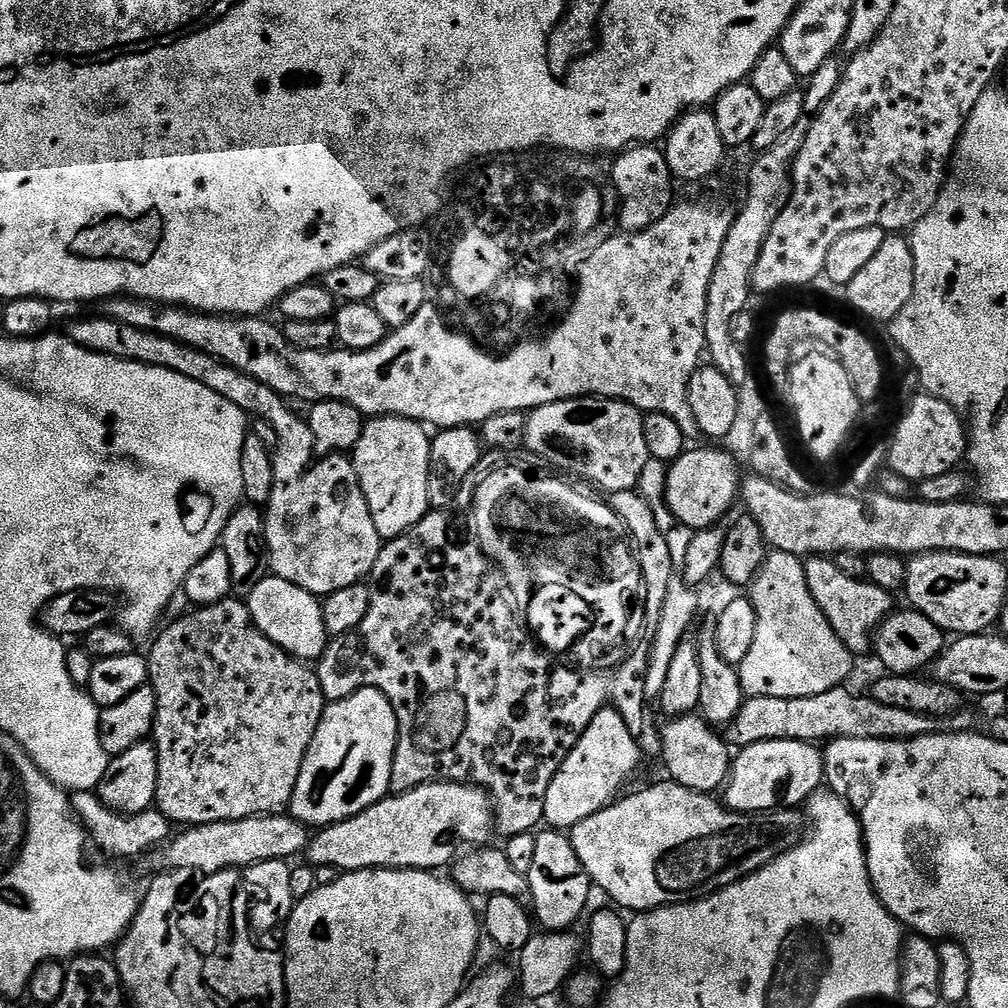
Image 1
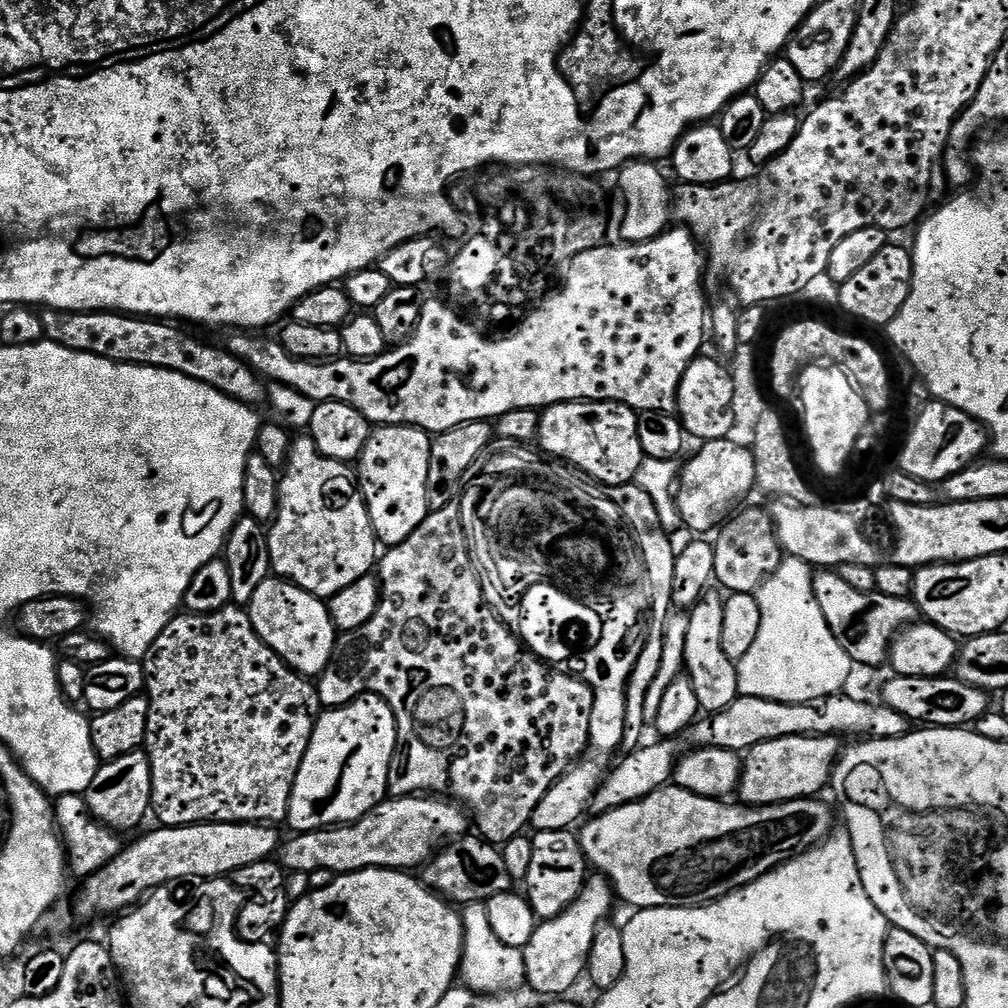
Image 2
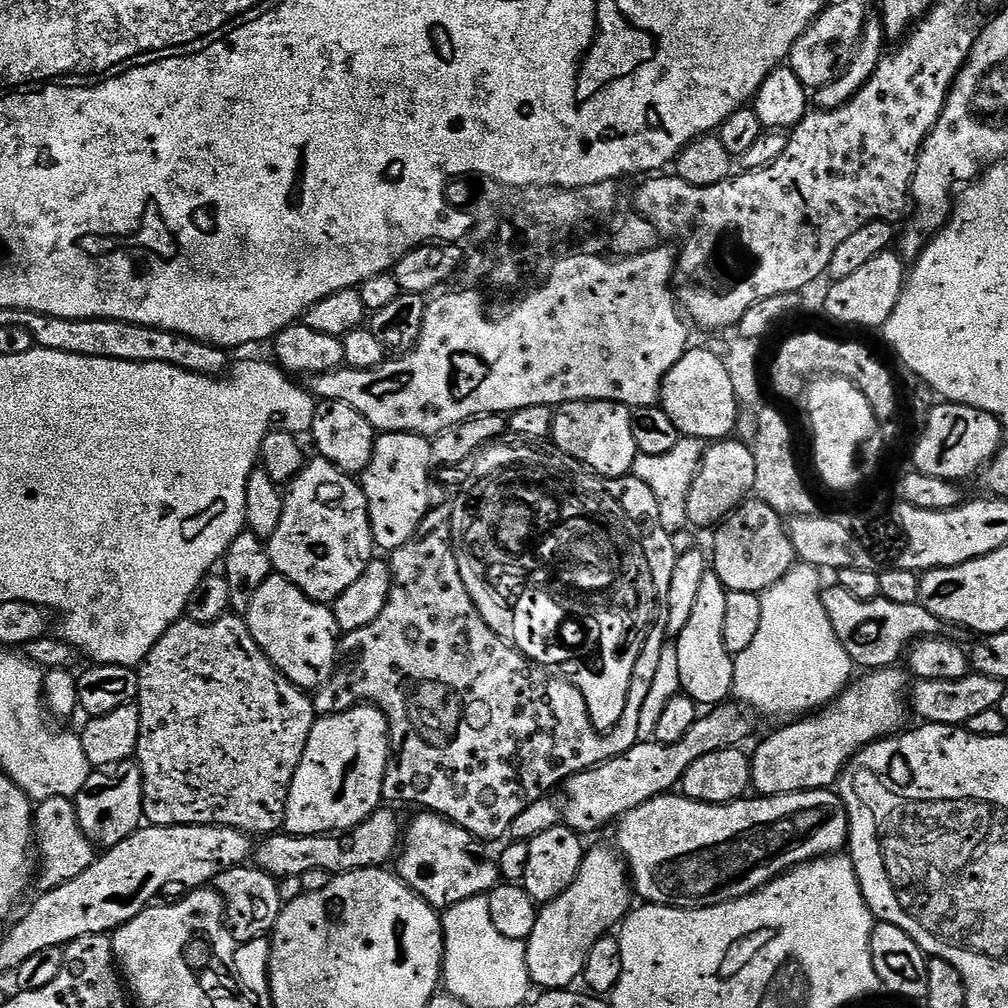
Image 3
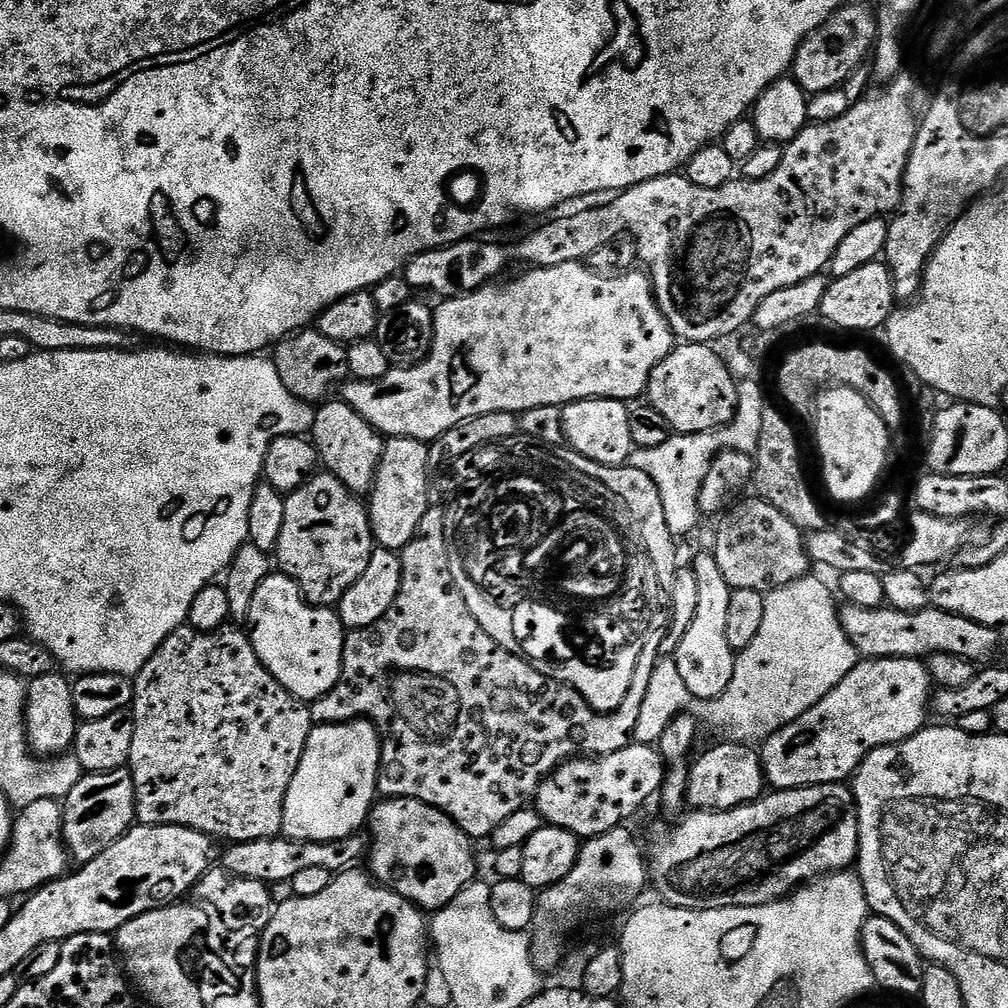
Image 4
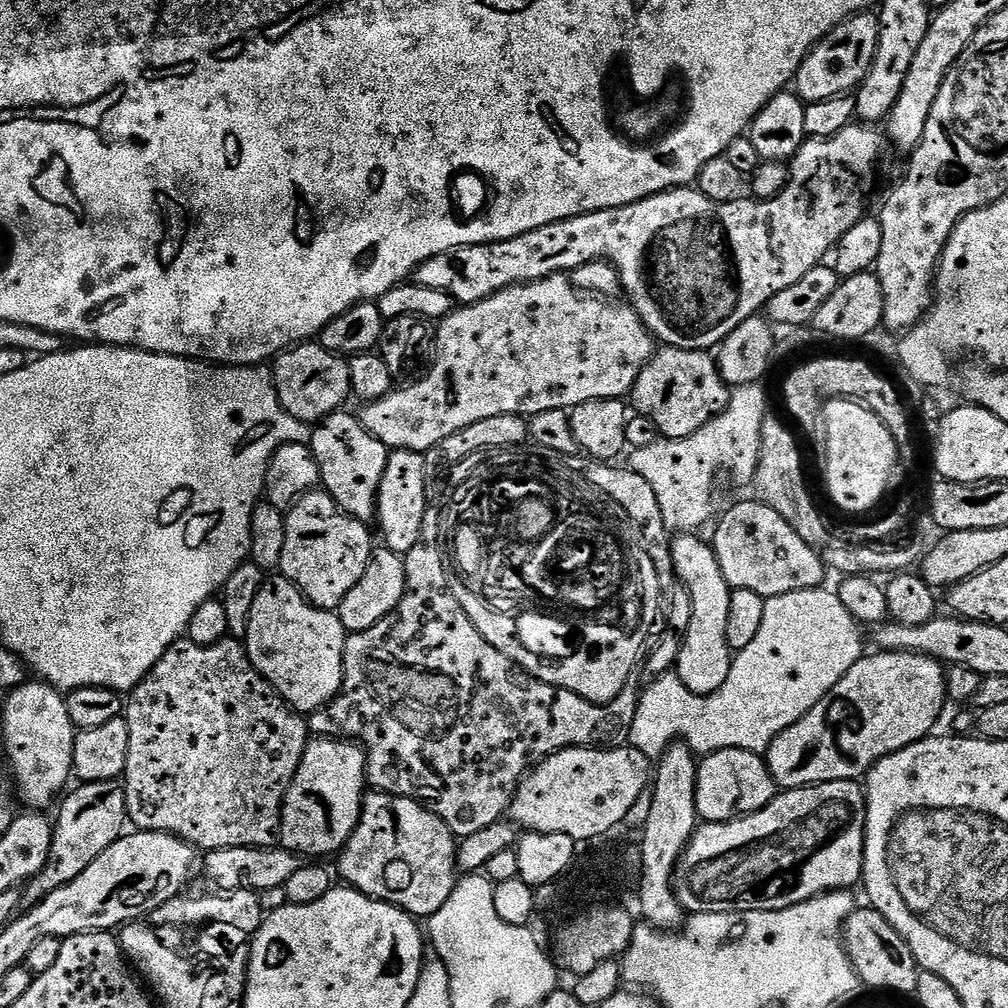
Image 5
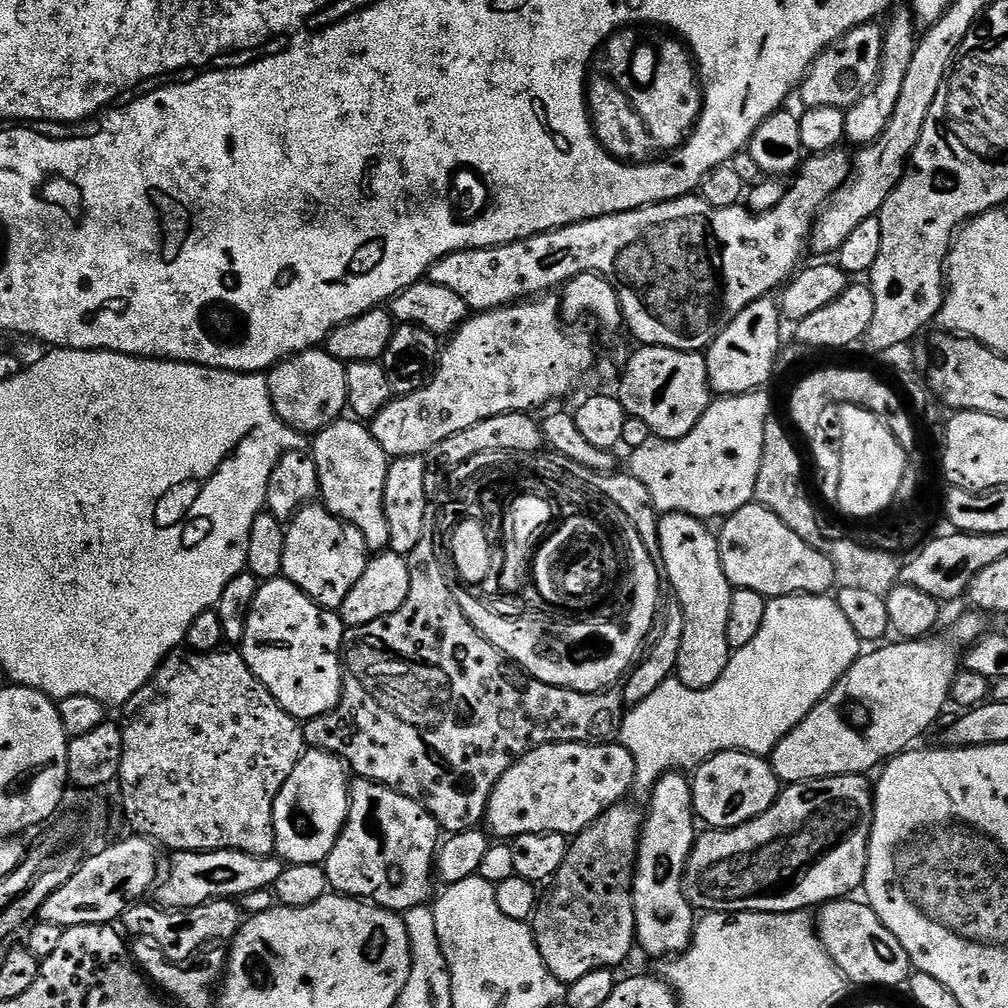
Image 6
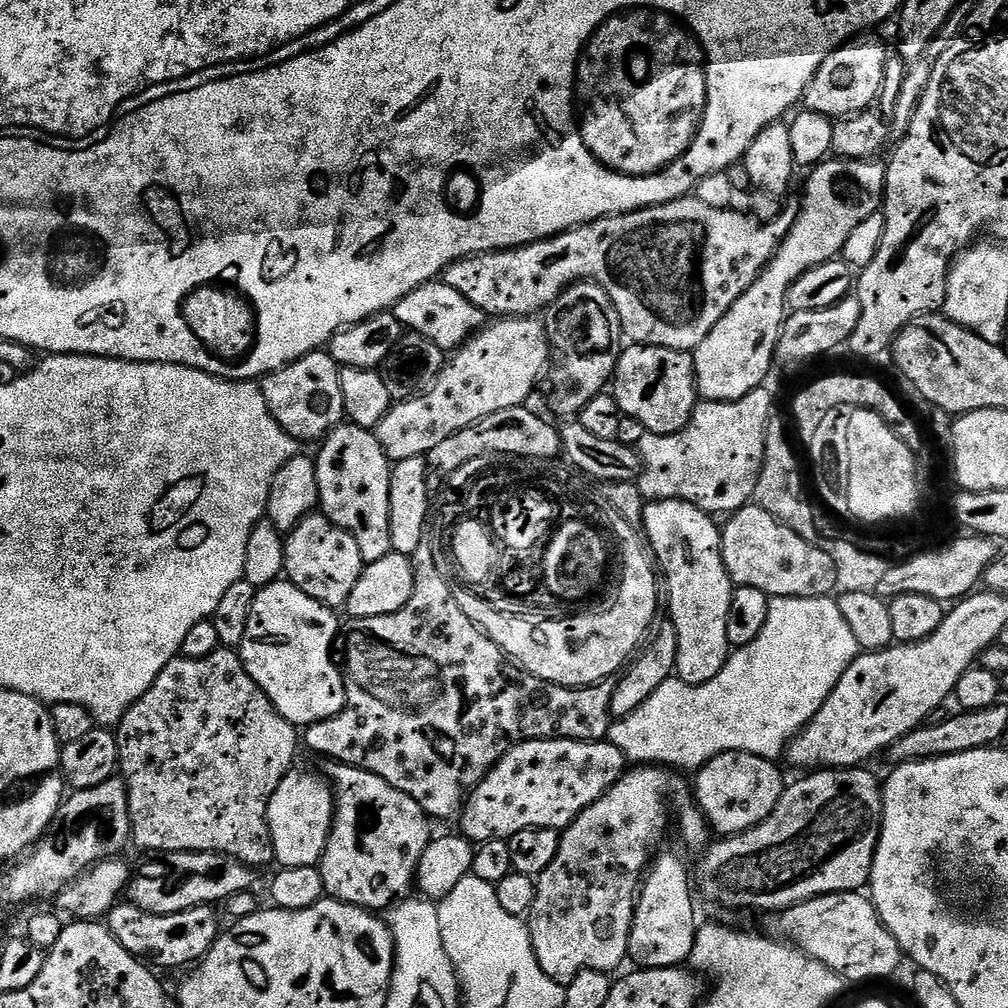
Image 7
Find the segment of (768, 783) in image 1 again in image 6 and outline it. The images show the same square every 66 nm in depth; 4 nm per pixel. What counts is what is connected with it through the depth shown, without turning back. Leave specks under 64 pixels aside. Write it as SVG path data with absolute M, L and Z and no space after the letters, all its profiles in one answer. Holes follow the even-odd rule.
M976 610L967 611L953 622L948 636L901 639L896 642L900 644L885 643L873 647L873 652L861 654L814 710L773 750L770 763L781 785L827 776L863 776L871 773L871 768L879 769L892 757L909 751L949 707L952 683L962 664L962 650L985 635L980 617L983 615Z

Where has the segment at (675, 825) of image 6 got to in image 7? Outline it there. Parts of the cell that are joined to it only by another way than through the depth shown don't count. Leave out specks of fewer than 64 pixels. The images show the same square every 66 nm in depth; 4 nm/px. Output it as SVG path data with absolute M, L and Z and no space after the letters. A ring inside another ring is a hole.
M663 852L653 859L643 877L628 936L629 959L633 959L640 968L662 969L683 965L692 955L700 929L692 898L694 888L688 885L688 868L678 853Z

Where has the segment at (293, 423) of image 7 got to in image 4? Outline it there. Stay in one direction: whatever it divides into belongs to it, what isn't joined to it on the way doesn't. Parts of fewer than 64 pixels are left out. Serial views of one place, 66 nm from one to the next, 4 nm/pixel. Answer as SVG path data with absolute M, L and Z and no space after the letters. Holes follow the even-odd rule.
M301 330L288 339L281 340L275 345L274 359L278 378L282 378L282 386L286 386L286 390L290 390L290 394L294 394L294 398L299 400L327 401L335 393L332 391L336 387L337 391L349 375L345 345L330 342L330 338L315 330Z

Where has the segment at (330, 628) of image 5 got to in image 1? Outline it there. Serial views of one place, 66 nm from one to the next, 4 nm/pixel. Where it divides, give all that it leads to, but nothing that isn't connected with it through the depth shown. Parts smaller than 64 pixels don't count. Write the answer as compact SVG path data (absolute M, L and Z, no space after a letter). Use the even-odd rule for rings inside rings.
M275 574L265 575L252 593L246 597L252 621L262 630L270 642L274 642L283 652L289 652L297 660L319 661L330 639L324 625L324 609L321 601L312 593L299 588L294 582L286 582Z

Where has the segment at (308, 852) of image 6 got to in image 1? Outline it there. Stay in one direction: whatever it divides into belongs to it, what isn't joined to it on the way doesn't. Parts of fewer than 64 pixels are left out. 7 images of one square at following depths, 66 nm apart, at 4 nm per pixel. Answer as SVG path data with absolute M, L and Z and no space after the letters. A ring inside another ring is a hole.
M363 688L327 705L318 722L318 730L306 750L298 786L290 805L290 814L309 826L340 824L346 818L374 806L389 795L392 787L392 763L396 757L396 742L400 738L394 706L377 688Z

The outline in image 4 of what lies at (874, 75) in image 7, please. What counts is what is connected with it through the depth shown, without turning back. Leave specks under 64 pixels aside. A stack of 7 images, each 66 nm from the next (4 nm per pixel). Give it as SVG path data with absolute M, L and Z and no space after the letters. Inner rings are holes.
M849 2L844 8L838 9L817 32L813 32L808 39L800 43L800 48L796 52L796 57L792 59L790 72L795 80L800 83L805 94L834 90L842 82L846 82L846 78L850 78L850 74L854 74L859 68L865 67L866 61L871 57L875 46L875 11L873 11L871 7L867 8L864 4Z

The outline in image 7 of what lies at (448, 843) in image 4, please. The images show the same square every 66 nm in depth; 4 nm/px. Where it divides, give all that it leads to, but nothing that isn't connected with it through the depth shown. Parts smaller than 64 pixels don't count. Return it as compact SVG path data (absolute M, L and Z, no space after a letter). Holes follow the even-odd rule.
M339 762L331 767L330 783L334 789L332 833L328 836L324 857L318 865L325 893L333 900L356 904L360 908L387 910L405 899L411 888L413 891L420 859L428 843L434 839L434 831L428 825L430 817L417 800L378 778L378 774Z

